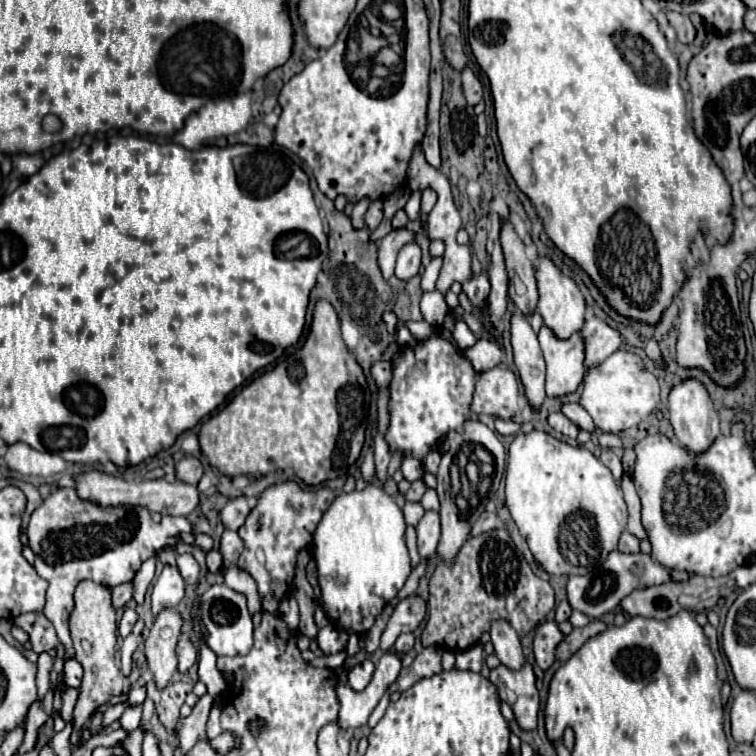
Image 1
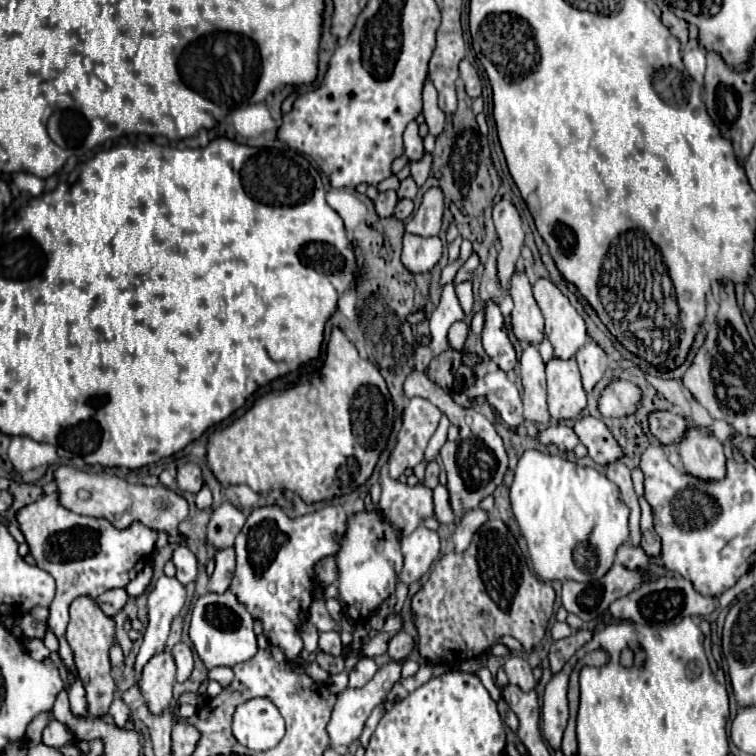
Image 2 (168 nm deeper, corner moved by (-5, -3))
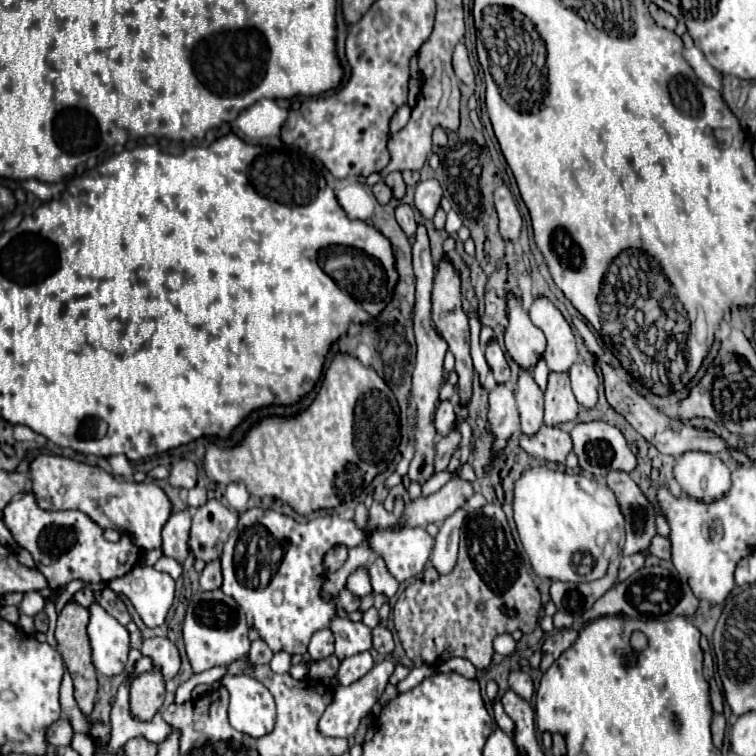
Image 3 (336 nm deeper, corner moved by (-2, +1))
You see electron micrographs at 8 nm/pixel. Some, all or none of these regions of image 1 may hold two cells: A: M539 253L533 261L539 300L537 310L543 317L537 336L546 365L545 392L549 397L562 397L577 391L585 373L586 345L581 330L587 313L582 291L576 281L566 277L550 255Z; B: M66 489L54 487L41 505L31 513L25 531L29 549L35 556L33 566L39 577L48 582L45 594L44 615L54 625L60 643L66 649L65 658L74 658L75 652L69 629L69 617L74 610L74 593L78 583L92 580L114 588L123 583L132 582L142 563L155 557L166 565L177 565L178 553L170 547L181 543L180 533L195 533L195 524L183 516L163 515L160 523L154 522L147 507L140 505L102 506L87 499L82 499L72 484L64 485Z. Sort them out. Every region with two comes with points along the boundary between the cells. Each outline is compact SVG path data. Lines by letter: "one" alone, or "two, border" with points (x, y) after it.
A: two, border (543, 324), (546, 324), (561, 337), (567, 337), (575, 330), (580, 330)
B: one

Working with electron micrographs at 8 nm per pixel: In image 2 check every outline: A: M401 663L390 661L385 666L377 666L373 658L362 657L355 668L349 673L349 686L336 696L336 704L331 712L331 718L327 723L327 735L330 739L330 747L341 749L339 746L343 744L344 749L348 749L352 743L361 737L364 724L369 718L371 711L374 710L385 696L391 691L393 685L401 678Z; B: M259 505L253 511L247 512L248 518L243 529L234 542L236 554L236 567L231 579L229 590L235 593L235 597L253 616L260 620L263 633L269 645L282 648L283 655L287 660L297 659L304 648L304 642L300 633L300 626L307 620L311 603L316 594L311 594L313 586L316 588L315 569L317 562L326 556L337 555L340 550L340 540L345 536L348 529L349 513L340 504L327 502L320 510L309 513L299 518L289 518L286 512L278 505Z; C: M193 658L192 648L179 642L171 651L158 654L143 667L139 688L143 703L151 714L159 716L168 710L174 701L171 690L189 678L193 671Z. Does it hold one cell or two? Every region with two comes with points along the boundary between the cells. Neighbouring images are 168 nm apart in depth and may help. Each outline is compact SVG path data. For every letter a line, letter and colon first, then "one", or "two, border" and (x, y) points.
A: two, border (380, 667), (361, 687), (348, 687)
B: one
C: two, border (169, 652), (174, 662), (175, 681), (178, 684)

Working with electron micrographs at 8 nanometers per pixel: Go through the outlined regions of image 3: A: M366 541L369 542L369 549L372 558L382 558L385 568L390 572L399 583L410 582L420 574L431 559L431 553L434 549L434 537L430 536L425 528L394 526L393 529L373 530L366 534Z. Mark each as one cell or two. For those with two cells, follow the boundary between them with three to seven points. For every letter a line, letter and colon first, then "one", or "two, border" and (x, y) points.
A: one

